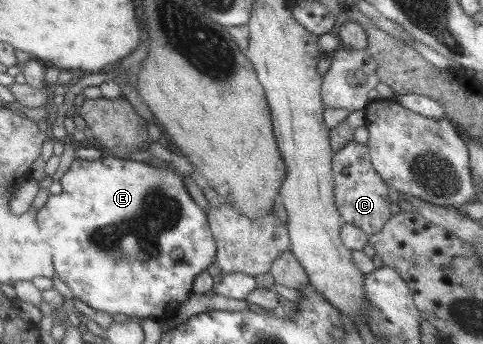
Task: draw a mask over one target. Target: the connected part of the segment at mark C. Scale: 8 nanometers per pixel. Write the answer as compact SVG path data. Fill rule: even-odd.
M354 140L341 146L341 150L332 153L333 170L333 203L345 223L357 226L365 234L370 235L383 228L387 219L394 213L394 207L388 200L387 186L369 162L366 144Z

